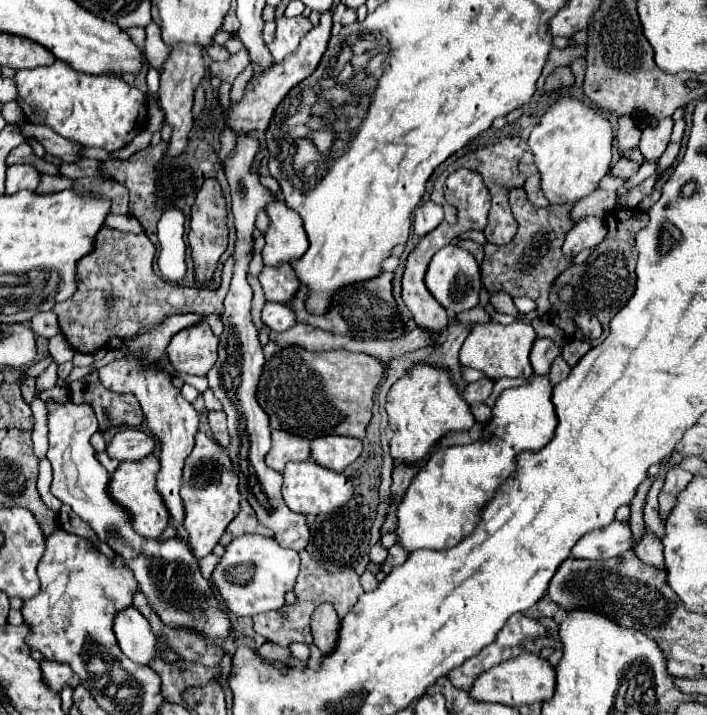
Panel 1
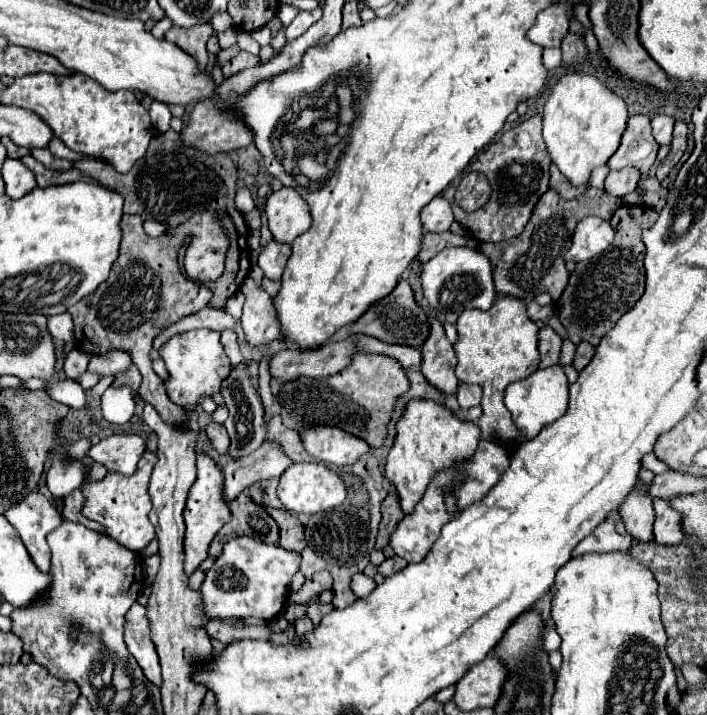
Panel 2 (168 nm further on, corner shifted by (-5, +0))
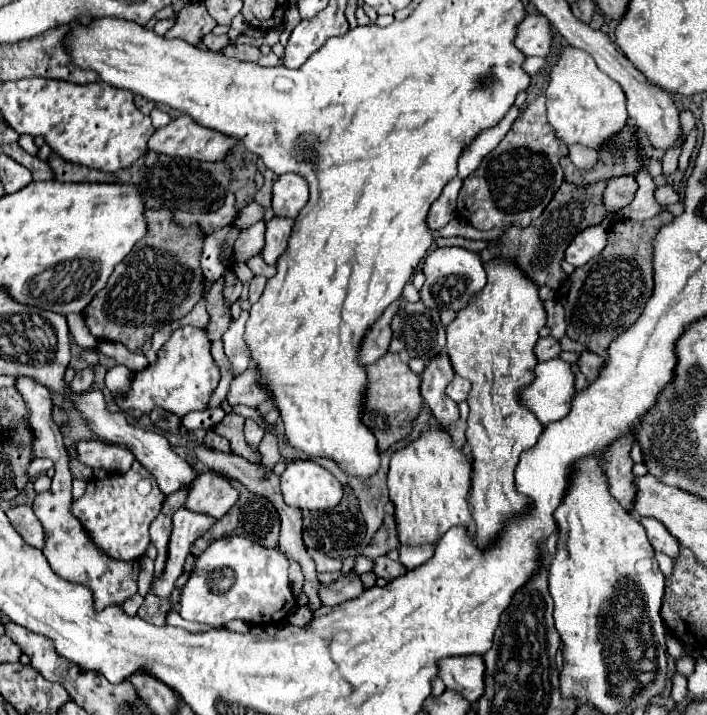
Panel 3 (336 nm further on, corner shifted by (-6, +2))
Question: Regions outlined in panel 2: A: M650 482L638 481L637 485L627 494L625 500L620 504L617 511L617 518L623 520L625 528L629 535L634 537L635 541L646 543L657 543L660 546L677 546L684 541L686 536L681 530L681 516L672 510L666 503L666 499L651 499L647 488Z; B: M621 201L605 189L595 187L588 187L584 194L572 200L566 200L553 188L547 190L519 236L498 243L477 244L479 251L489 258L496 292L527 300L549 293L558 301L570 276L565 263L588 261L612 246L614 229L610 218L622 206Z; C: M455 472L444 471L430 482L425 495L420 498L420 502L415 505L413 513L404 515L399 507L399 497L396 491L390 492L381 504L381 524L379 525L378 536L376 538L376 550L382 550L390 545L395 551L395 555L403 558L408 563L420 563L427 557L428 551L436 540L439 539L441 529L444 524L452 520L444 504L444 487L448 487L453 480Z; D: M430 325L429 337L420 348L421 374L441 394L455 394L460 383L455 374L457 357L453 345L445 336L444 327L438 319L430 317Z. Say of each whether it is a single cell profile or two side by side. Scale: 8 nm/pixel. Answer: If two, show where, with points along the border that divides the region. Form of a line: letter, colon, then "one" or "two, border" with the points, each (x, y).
A: two, border (654, 499), (651, 505), (653, 510), (653, 542)
B: two, border (609, 219), (596, 215), (587, 215), (573, 230), (571, 244), (563, 257), (566, 261)
C: two, border (404, 515), (390, 535), (389, 544)
D: one

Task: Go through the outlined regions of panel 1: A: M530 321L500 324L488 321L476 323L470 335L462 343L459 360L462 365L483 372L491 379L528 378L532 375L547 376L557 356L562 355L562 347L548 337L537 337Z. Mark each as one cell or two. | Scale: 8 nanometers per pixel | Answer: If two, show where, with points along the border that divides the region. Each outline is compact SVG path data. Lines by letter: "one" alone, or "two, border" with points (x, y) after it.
A: two, border (536, 336), (529, 353), (529, 361), (534, 374)

